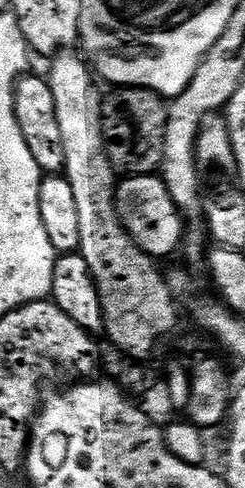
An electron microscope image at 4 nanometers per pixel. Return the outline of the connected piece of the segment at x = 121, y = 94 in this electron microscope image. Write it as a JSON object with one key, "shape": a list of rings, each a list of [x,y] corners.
{"shape":[[[124,86],[110,92],[112,94],[108,93],[103,99],[103,138],[107,141],[107,155],[112,166],[116,171],[126,172],[128,175],[158,171],[163,165],[168,103],[152,90],[144,90],[142,86]]]}

